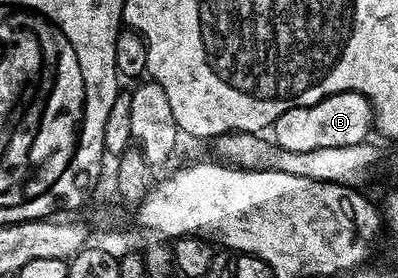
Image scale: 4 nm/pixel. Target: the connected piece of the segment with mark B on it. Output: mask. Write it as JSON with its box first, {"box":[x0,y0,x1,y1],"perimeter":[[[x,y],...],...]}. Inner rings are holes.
{"box":[271,92,375,151],"perimeter":[[[340,92],[311,106],[292,108],[271,125],[271,140],[277,148],[291,151],[327,150],[331,146],[355,146],[366,143],[369,127],[375,124],[373,107],[358,92]]]}

